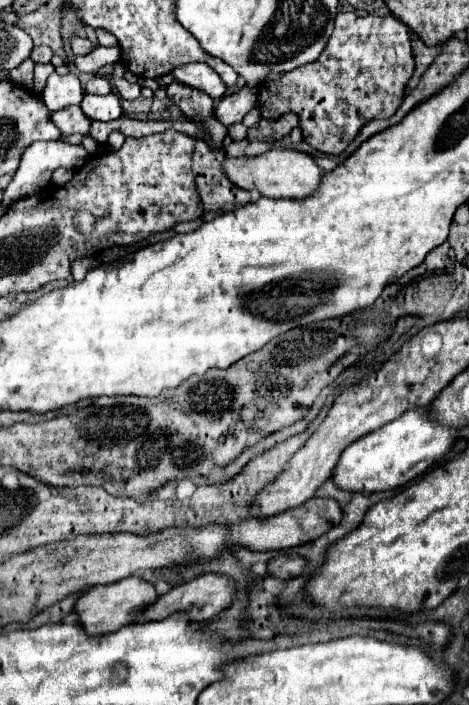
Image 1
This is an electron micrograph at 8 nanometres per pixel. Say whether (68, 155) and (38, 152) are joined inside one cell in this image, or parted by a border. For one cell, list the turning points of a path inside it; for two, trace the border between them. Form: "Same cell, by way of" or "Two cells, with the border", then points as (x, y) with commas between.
Same cell, by way of (40, 156)

